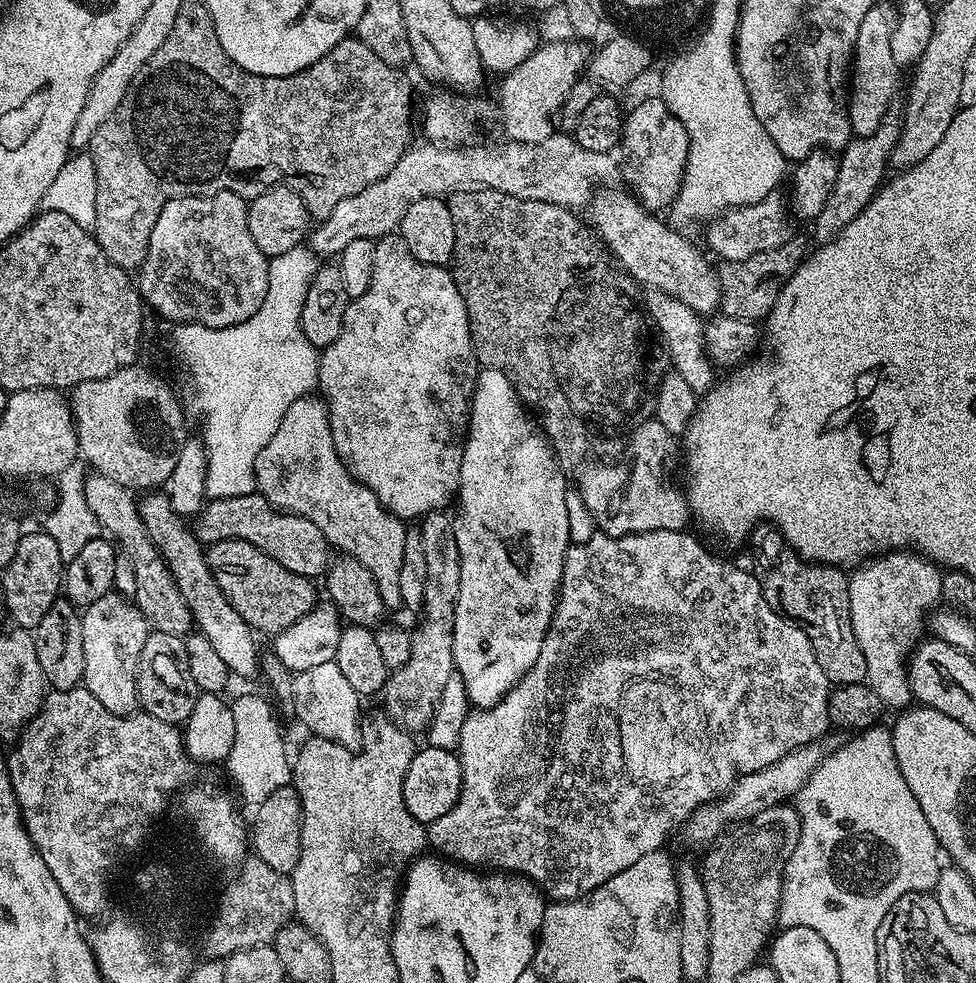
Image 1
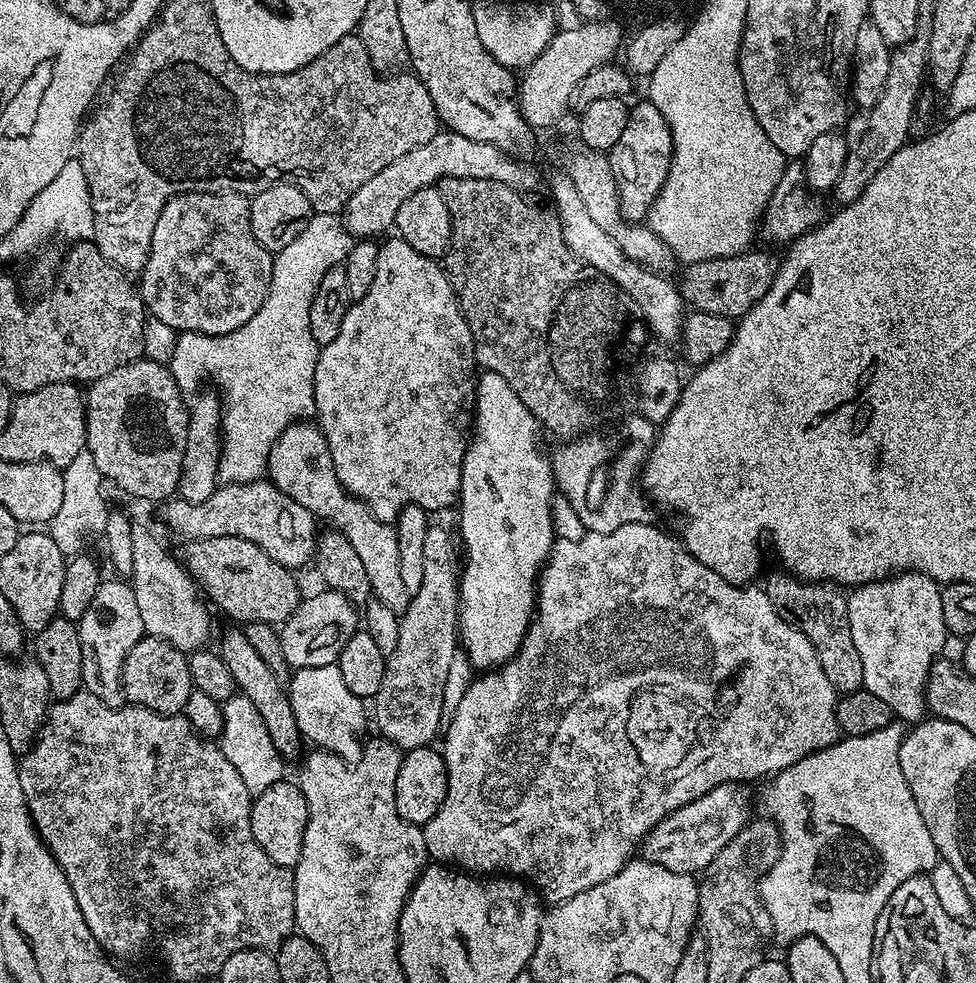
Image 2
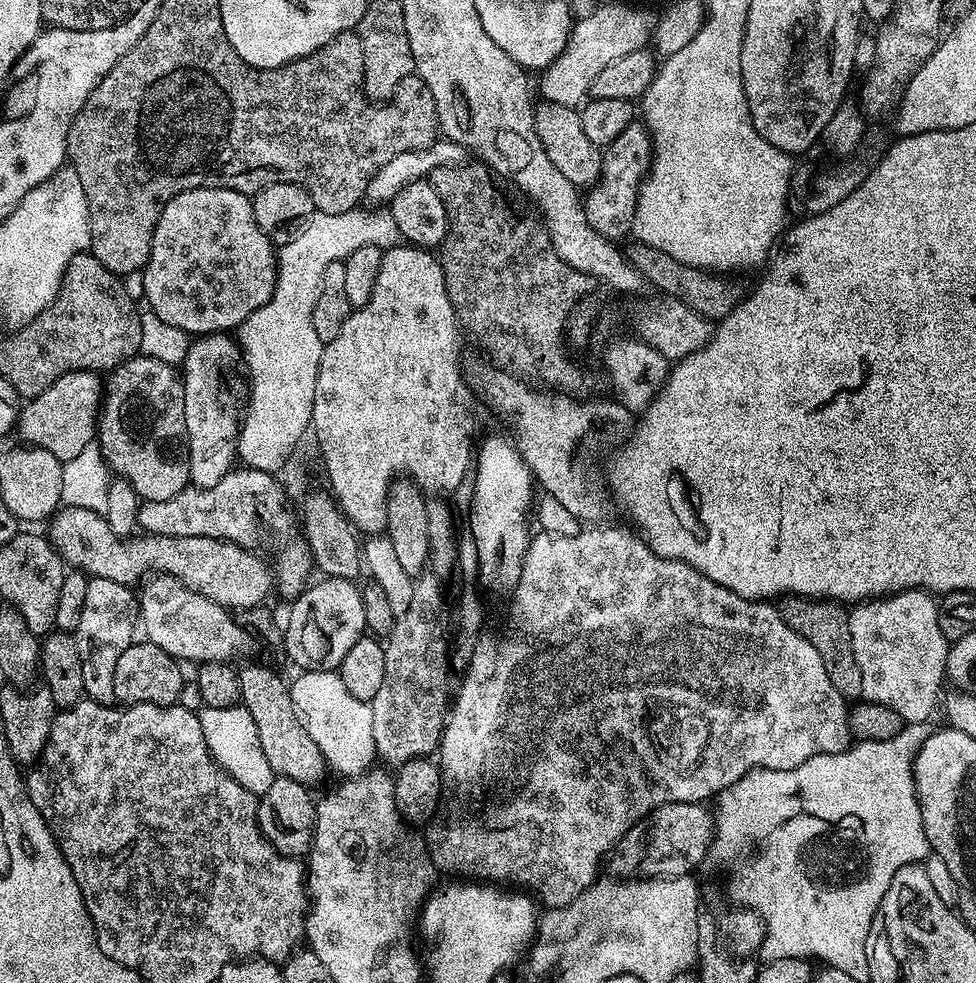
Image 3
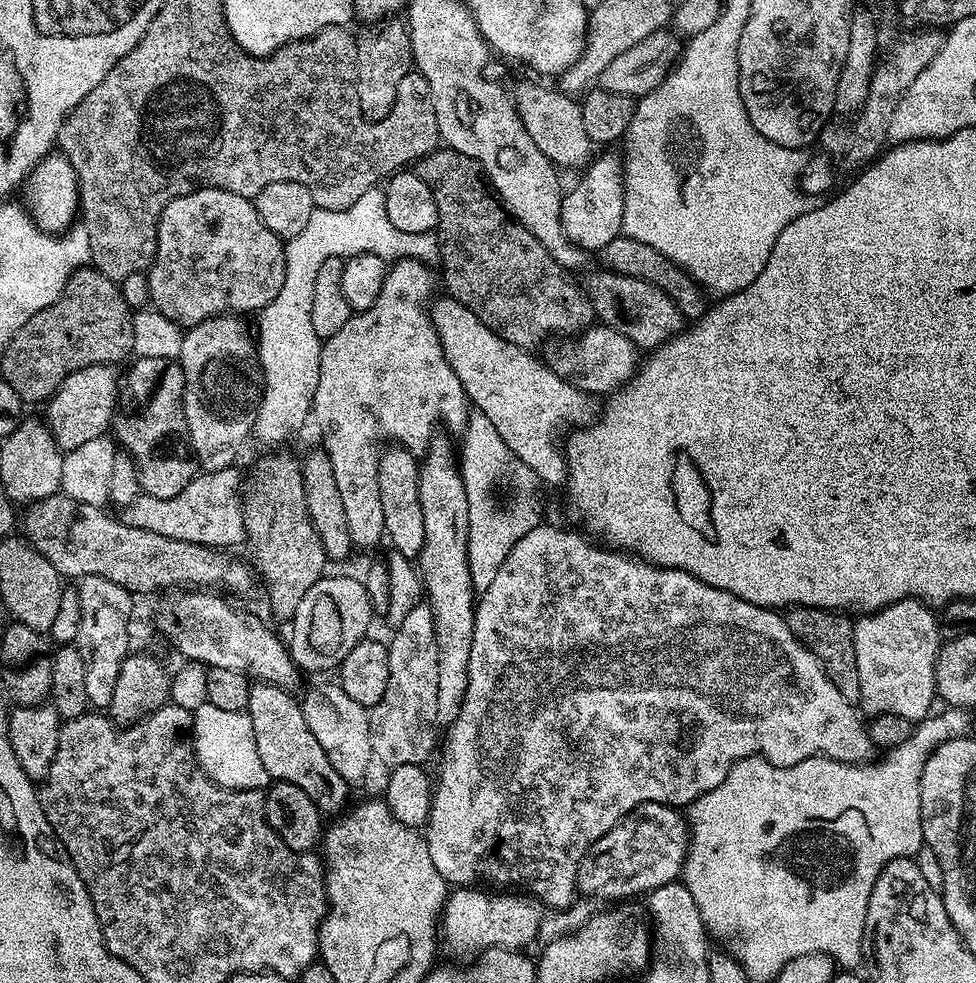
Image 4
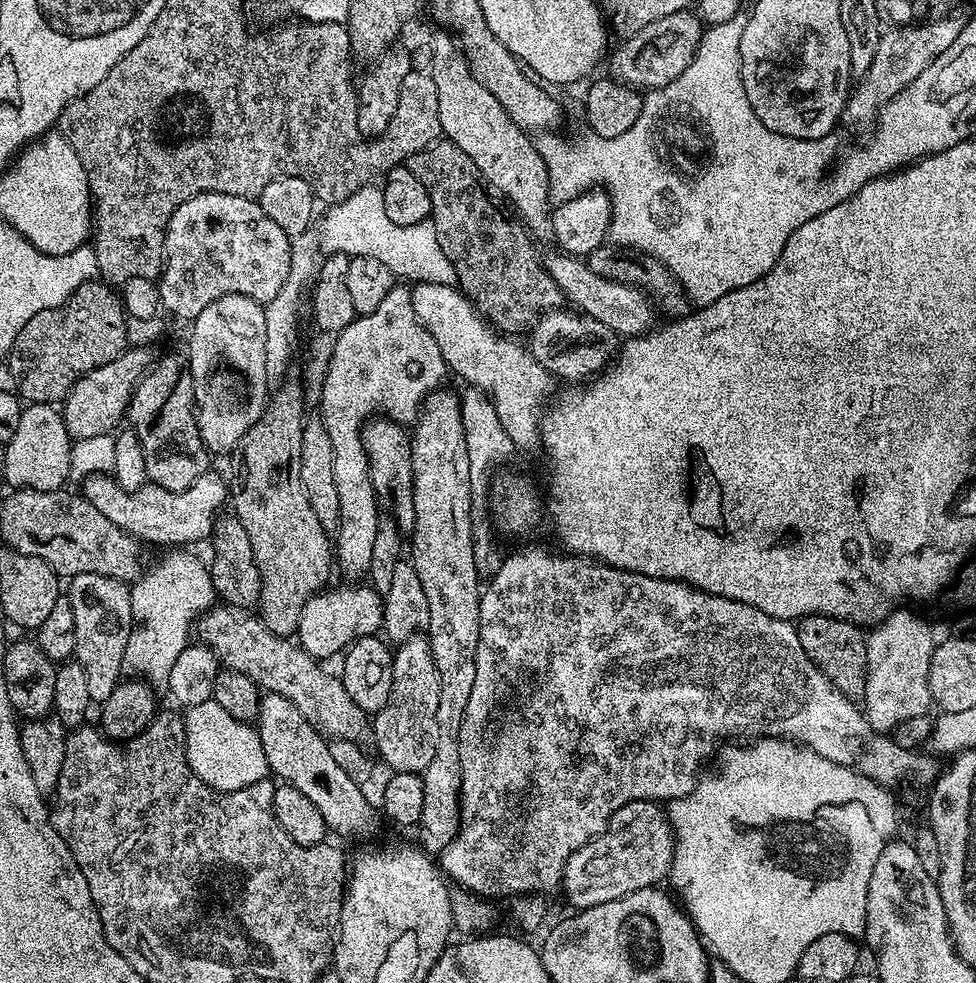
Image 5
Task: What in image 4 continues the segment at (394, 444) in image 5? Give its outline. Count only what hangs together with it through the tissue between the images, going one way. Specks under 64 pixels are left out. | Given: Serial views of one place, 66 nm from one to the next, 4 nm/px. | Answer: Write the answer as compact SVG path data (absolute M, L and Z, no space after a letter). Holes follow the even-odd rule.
M388 446L380 454L380 461L378 462L378 498L382 498L382 522L384 523L384 535L387 543L392 543L390 546L392 552L402 554L410 561L415 561L420 555L422 550L422 542L426 538L426 529L424 528L422 519L422 502L420 501L420 464L417 457L413 453L409 452L407 448L403 446Z

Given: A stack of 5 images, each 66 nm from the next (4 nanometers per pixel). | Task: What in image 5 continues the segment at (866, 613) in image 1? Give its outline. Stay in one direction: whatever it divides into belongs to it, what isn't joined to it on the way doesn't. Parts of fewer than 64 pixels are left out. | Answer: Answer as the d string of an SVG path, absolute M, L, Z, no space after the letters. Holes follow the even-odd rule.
M912 610L892 612L866 636L868 673L866 690L862 693L862 711L872 730L881 734L891 733L898 722L925 715L933 707L928 670L934 639L927 622L908 611Z

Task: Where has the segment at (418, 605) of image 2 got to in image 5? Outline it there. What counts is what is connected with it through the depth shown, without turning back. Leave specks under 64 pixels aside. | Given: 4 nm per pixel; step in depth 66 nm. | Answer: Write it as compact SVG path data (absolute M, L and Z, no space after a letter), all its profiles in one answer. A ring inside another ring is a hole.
M417 634L403 641L395 649L392 658L392 685L390 686L390 698L388 704L382 706L380 712L375 713L370 724L370 732L376 736L376 748L380 756L389 764L392 772L419 772L421 774L430 766L430 758L434 758L434 742L438 734L438 670L434 666L432 651L427 639Z

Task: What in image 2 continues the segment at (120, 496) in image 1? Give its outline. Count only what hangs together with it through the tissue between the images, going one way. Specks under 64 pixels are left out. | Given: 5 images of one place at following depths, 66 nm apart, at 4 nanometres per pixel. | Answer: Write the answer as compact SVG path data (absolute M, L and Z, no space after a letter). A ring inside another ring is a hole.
M133 527L133 572L130 583L142 614L144 631L149 636L170 642L170 646L180 652L191 654L203 649L207 645L204 643L211 638L212 616L187 567L177 557L176 560L146 529Z

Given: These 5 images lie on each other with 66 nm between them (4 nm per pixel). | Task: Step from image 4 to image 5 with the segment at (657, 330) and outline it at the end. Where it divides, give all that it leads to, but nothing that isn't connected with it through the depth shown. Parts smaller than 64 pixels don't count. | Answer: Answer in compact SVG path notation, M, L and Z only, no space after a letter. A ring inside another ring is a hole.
M552 250L549 256L543 257L543 261L544 269L554 278L565 301L584 315L602 322L602 326L610 326L610 330L615 332L617 337L642 336L653 327L654 305L649 296L639 288L602 278L602 274L594 274L594 270L590 270L590 266L581 257L569 256L559 250Z

